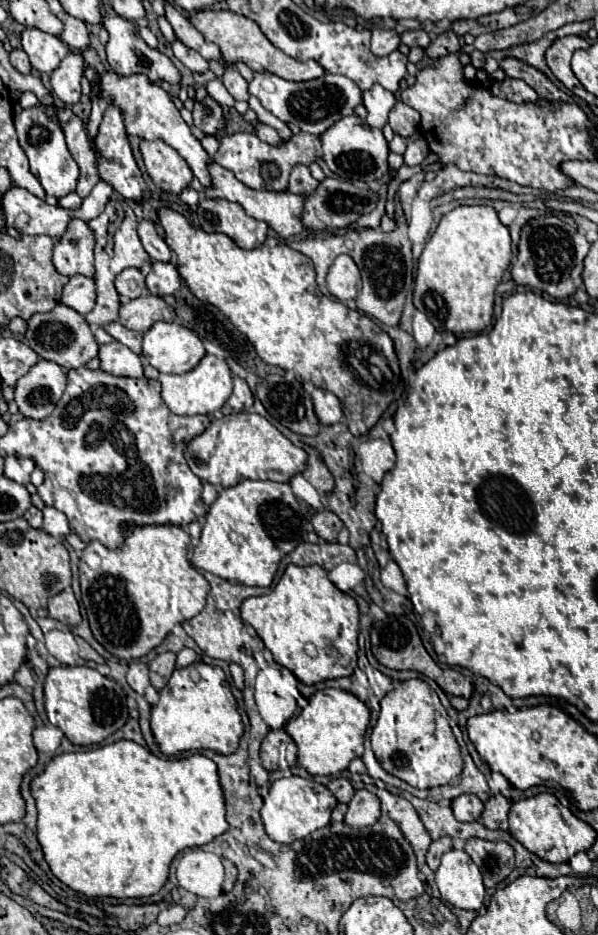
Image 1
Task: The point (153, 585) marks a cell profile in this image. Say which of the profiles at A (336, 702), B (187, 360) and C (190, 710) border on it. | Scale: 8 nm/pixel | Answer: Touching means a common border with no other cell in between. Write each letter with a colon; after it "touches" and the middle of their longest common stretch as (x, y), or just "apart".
A: apart
B: apart
C: apart

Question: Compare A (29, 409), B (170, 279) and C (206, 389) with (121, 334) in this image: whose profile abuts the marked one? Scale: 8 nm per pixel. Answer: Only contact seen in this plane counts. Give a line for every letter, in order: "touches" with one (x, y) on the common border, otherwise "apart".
A: apart
B: apart
C: apart

